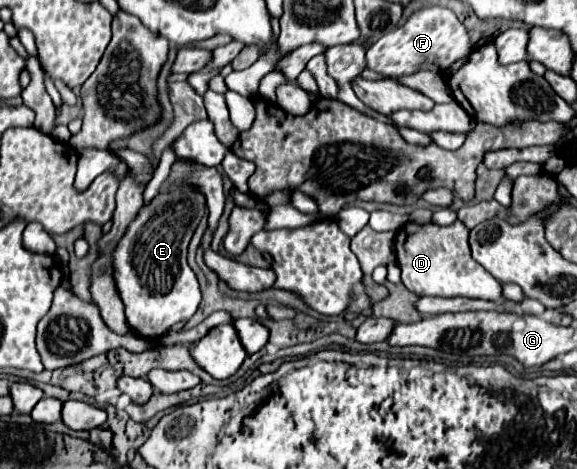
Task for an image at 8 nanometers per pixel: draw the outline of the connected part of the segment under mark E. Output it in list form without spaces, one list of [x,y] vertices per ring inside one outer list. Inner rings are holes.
[[[165,185],[161,187],[159,195],[139,211],[137,219],[129,225],[127,233],[119,241],[119,247],[113,253],[115,281],[119,295],[125,303],[127,321],[131,329],[135,329],[141,337],[157,339],[165,329],[169,329],[179,321],[189,321],[197,311],[197,305],[201,301],[201,291],[195,273],[187,265],[187,245],[203,213],[205,213],[205,197],[201,193],[197,193],[191,187]]]

